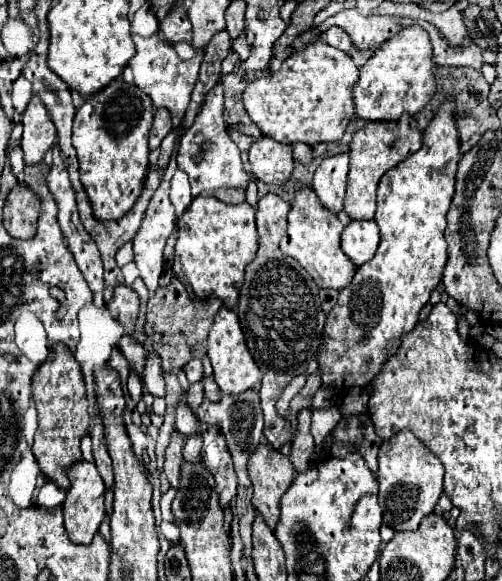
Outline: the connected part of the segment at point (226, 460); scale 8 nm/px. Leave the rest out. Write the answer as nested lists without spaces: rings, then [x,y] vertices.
[[[204,431],[202,459],[206,467],[214,473],[220,491],[220,505],[226,509],[236,493],[236,475],[232,469],[232,457],[220,431]]]

